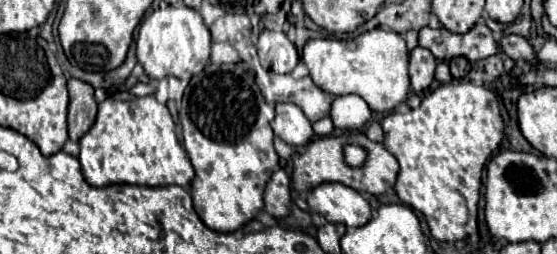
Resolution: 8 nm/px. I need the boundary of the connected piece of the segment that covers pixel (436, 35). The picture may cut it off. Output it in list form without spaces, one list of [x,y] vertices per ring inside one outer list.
[[[475,25],[467,33],[451,33],[447,29],[423,27],[419,31],[419,45],[429,49],[437,61],[449,63],[455,57],[467,57],[471,63],[495,55],[499,49],[495,45],[493,33],[487,25]]]

